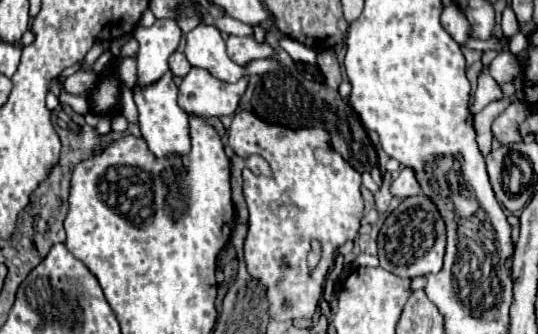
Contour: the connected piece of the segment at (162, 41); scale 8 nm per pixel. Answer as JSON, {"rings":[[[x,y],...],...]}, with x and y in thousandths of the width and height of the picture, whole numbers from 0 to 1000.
{"rings":[[[301,54],[286,78],[257,78],[249,96],[257,120],[257,246],[283,251],[312,210],[312,168],[331,144],[338,90],[323,60]]]}

